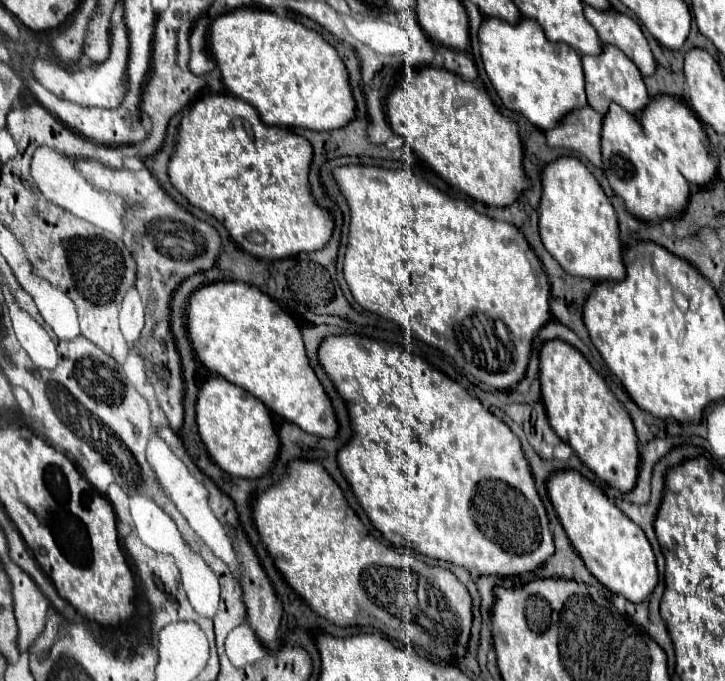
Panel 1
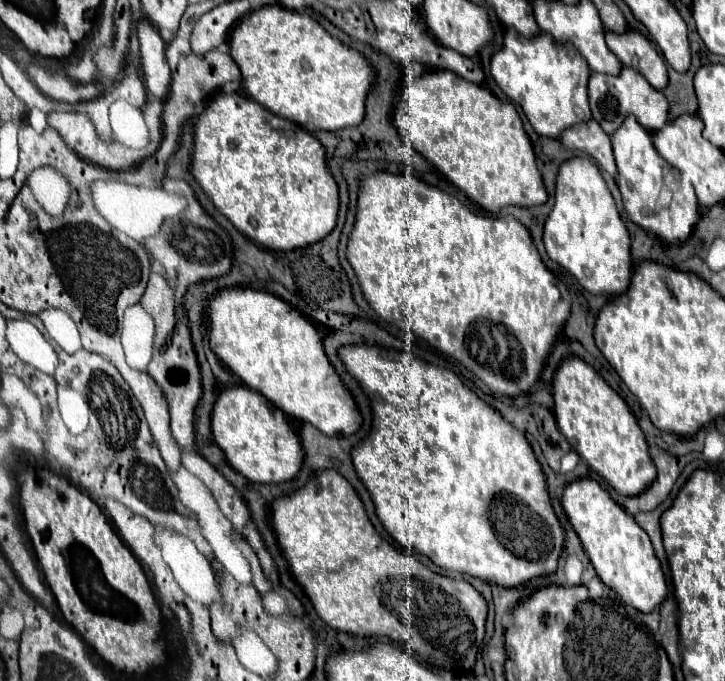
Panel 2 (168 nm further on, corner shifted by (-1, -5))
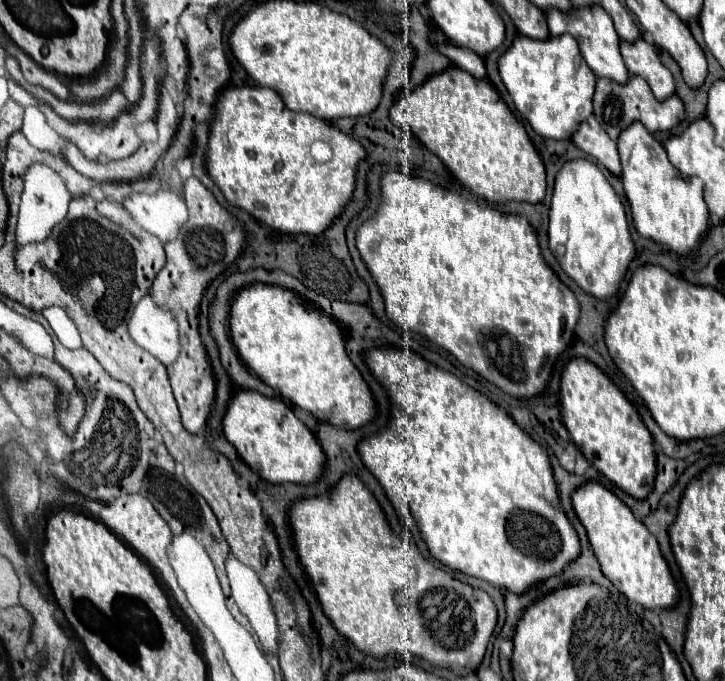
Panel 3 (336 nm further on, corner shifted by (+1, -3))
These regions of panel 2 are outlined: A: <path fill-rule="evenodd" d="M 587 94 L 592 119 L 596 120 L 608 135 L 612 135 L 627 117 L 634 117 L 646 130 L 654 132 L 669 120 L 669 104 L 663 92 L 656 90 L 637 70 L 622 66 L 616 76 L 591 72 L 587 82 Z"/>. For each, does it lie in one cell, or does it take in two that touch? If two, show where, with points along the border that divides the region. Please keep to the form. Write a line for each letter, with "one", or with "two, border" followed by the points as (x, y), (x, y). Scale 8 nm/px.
A: one

